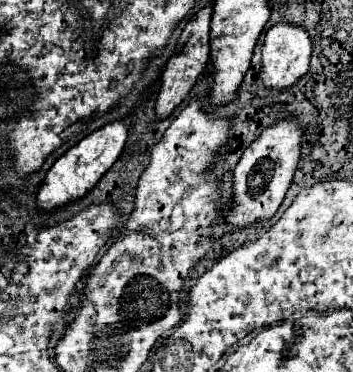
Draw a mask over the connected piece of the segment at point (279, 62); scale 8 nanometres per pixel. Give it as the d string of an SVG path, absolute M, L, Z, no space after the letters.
M278 23L272 29L268 29L262 45L262 83L270 91L286 91L294 87L310 69L310 51L312 43L306 33L306 29L290 25L290 23Z

